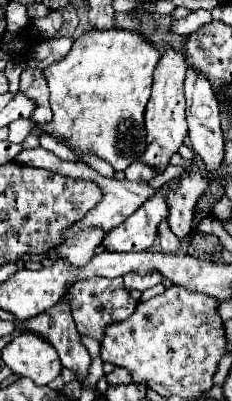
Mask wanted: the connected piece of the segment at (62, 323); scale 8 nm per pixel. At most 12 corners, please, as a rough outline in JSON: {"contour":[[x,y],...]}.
{"contour":[[62,297],[22,327],[46,337],[82,381],[90,355]]}

